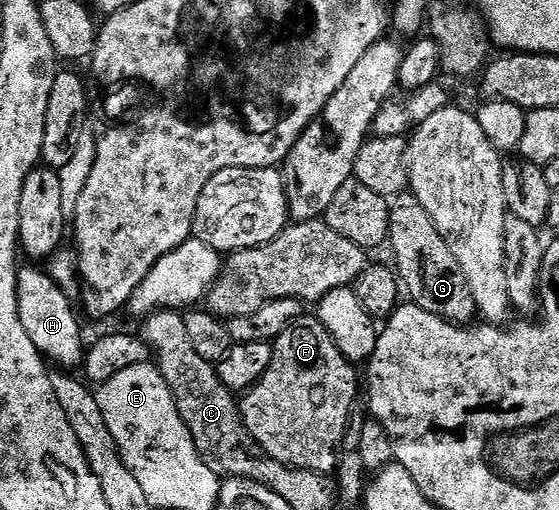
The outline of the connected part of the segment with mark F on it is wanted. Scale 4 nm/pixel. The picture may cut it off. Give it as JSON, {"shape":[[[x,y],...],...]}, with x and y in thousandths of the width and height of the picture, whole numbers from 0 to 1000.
{"shape":[[[546,624],[530,635],[522,635],[488,675],[485,718],[478,718],[470,741],[429,778],[428,798],[431,818],[449,851],[449,859],[456,859],[456,867],[474,884],[476,894],[485,896],[487,902],[499,904],[503,910],[513,912],[517,918],[533,918],[544,925],[572,925],[576,929],[601,927],[606,896],[612,892],[614,873],[617,869],[617,847],[624,841],[624,820],[635,794],[640,790],[637,727],[640,729],[640,724],[610,692],[606,678],[599,678],[592,655],[585,655],[581,641],[565,624],[553,624],[553,627]]]}

